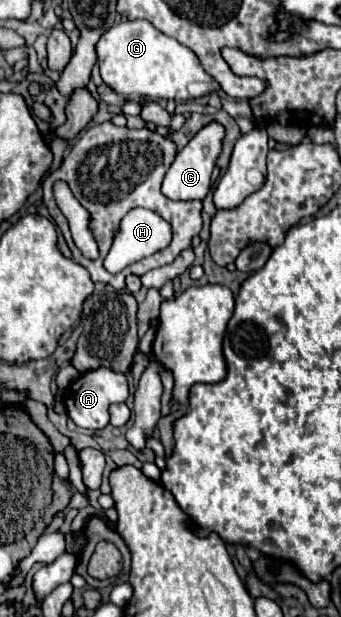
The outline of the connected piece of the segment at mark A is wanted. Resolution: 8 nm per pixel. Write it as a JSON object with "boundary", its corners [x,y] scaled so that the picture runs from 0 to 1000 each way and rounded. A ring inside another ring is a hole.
{"boundary":[[[290,595],[284,601],[255,601],[238,614],[226,614],[191,634],[191,660],[202,676],[249,695],[302,695],[320,686],[320,656],[355,653],[378,643],[378,624],[367,605],[320,601],[314,595]]]}

